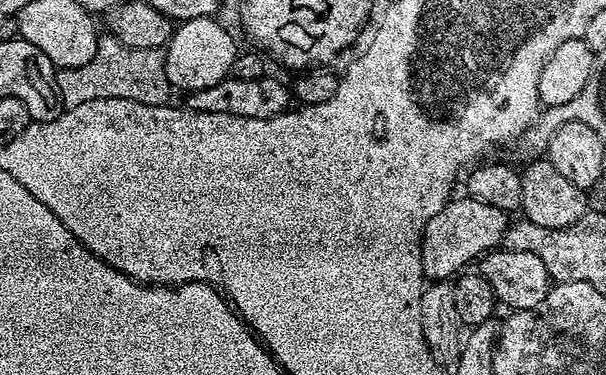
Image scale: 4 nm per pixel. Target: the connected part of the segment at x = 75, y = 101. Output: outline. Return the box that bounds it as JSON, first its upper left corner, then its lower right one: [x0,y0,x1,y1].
[57,37,171,108]

